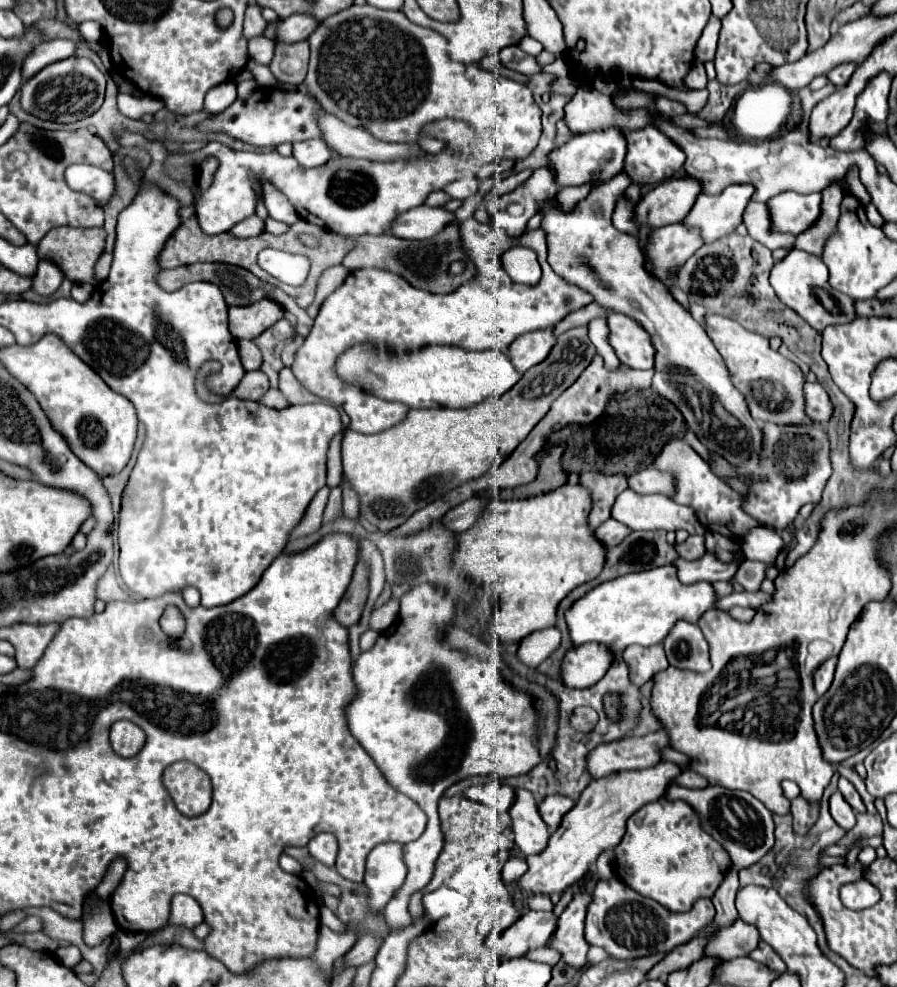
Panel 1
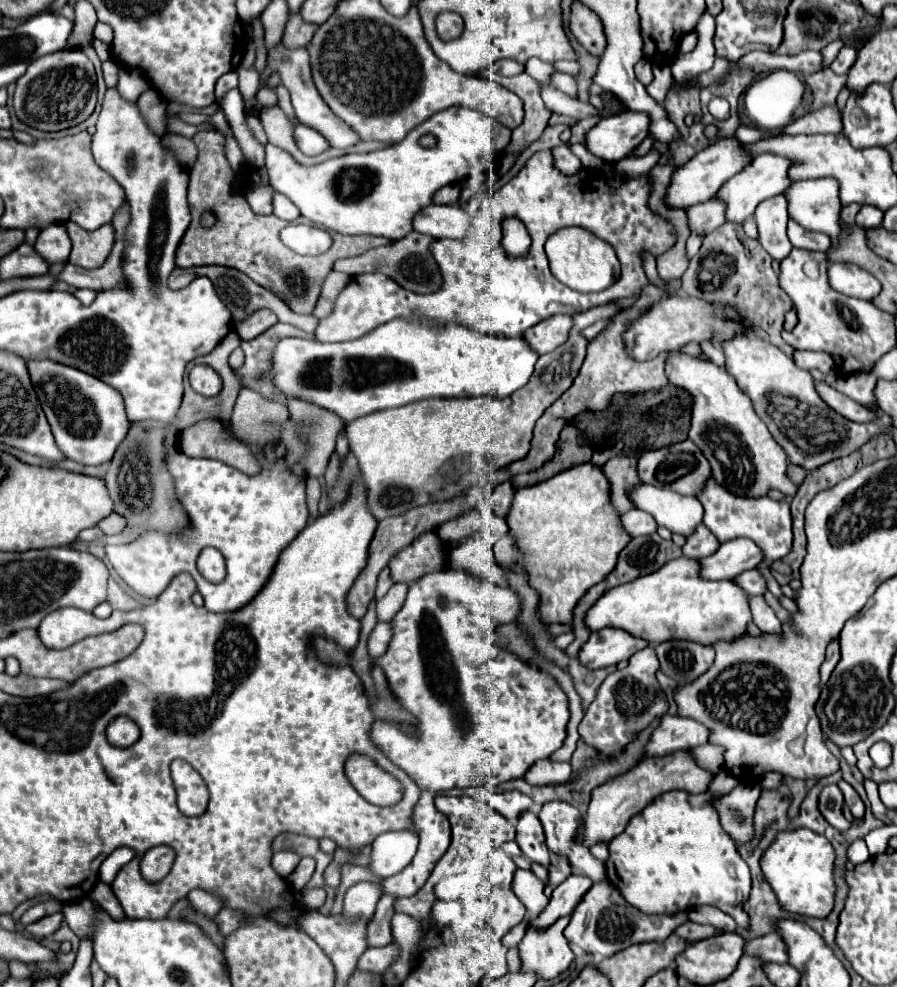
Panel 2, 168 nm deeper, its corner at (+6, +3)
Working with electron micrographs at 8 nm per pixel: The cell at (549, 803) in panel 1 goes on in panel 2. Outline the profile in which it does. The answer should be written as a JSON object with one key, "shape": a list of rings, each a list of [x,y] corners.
{"shape":[[[548,802],[542,806],[538,814],[544,832],[546,832],[546,846],[552,854],[566,856],[568,864],[594,882],[602,882],[606,878],[604,862],[596,860],[590,854],[590,848],[578,842],[578,830],[582,828],[582,814],[564,802]]]}

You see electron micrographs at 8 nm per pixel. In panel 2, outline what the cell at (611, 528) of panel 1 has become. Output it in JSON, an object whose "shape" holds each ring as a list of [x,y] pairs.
{"shape":[[[630,510],[622,516],[622,524],[626,528],[626,532],[630,536],[642,536],[642,534],[652,534],[656,532],[658,524],[656,520],[652,520],[652,516],[648,516],[648,512],[640,512],[640,510]]]}

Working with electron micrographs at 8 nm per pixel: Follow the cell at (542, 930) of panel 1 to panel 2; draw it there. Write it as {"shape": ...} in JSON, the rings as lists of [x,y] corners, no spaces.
{"shape":[[[570,874],[554,892],[550,898],[550,904],[546,906],[546,910],[542,914],[538,914],[534,920],[530,920],[530,926],[536,928],[546,928],[550,924],[554,924],[558,918],[562,916],[570,916],[576,908],[576,904],[582,900],[584,892],[588,892],[588,888],[592,888],[592,880],[588,880],[588,876],[582,874]]]}

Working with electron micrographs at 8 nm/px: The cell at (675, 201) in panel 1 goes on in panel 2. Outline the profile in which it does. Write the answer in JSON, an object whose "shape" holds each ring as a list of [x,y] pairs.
{"shape":[[[736,136],[718,138],[714,144],[700,150],[690,162],[686,162],[684,166],[680,166],[674,172],[666,200],[674,208],[688,208],[692,204],[706,202],[716,196],[716,192],[722,188],[722,184],[726,180],[730,180],[734,174],[742,172],[748,164],[752,164],[752,160],[754,160],[754,156],[740,144],[740,140],[736,140]]]}

